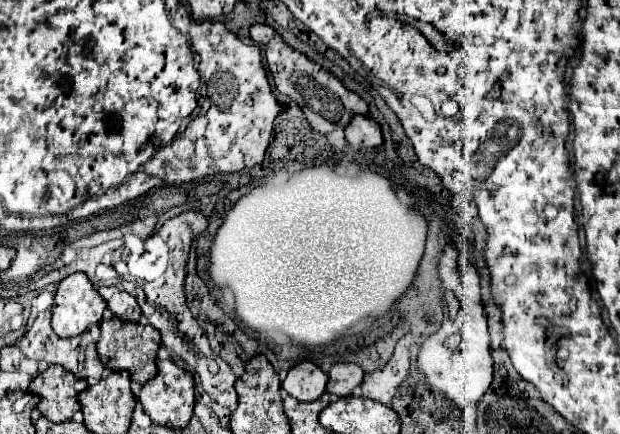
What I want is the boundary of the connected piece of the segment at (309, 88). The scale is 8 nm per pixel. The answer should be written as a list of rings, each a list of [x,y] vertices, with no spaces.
[[[253,24],[251,38],[253,42],[265,46],[265,60],[273,74],[275,88],[299,104],[313,130],[329,134],[335,128],[345,128],[353,114],[367,114],[367,104],[355,92],[347,90],[329,70],[311,62],[303,52],[293,50],[289,44],[285,44],[283,38],[275,32],[275,28],[265,24]]]

